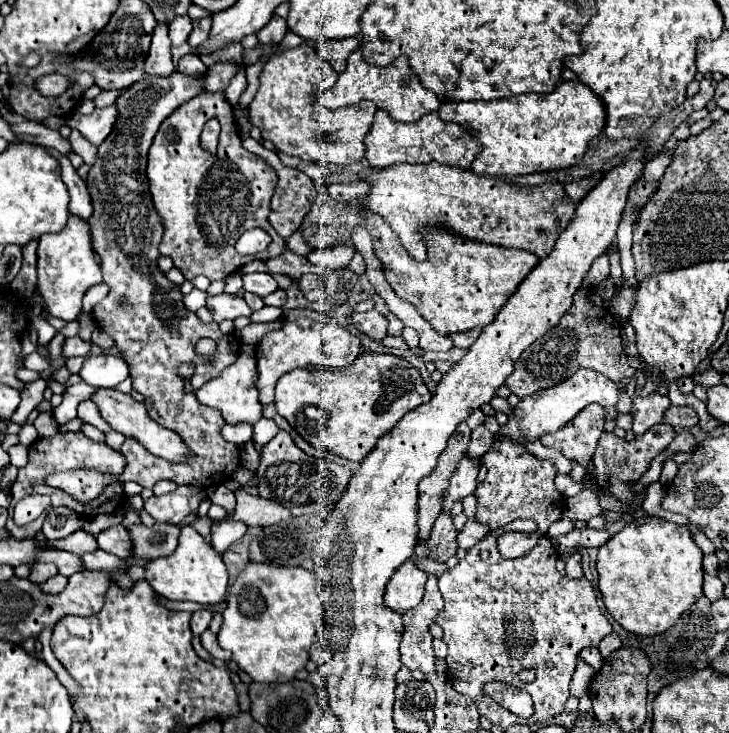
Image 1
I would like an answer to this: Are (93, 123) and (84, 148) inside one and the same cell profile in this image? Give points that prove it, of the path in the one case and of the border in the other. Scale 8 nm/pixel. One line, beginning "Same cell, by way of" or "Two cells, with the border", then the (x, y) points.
Two cells, with the border (72, 129), (81, 132), (82, 136), (90, 144), (98, 147)

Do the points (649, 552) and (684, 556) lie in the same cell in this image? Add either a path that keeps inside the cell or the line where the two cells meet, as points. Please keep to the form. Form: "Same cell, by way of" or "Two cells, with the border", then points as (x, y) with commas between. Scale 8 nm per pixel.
Same cell, by way of (665, 553)

